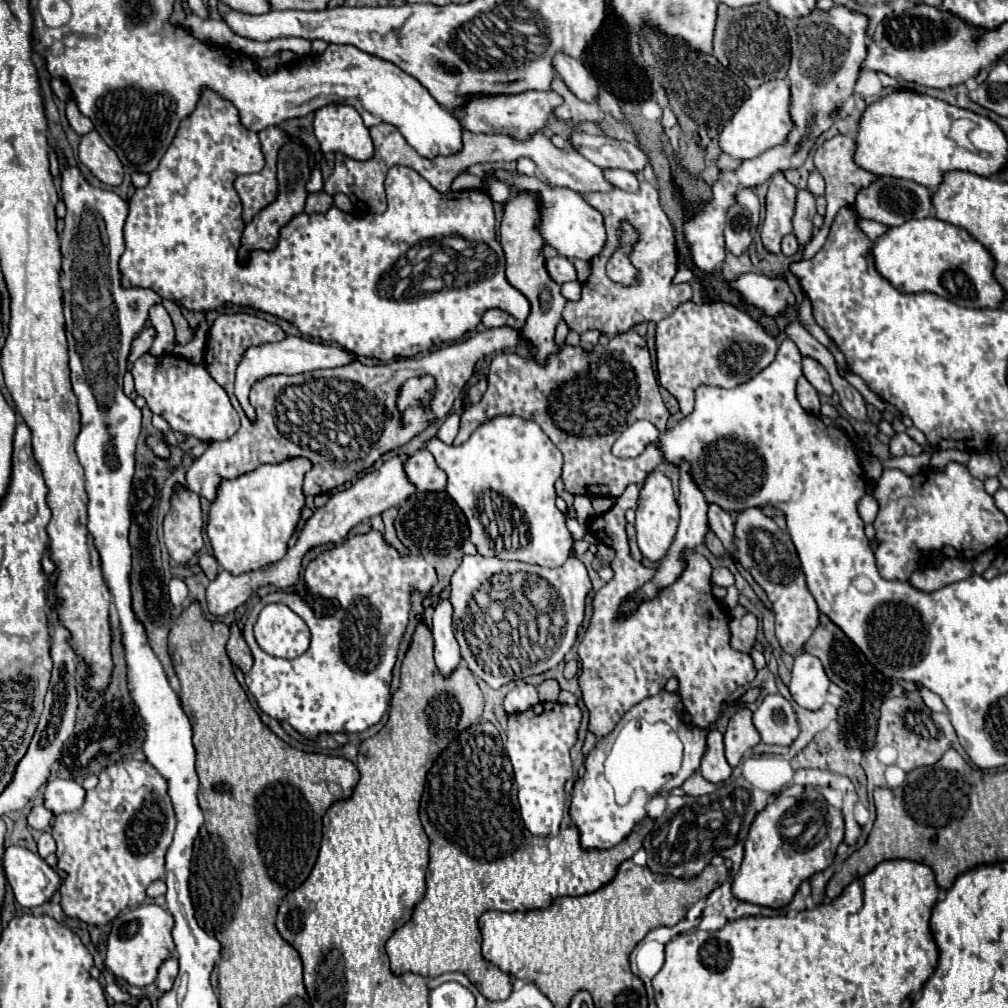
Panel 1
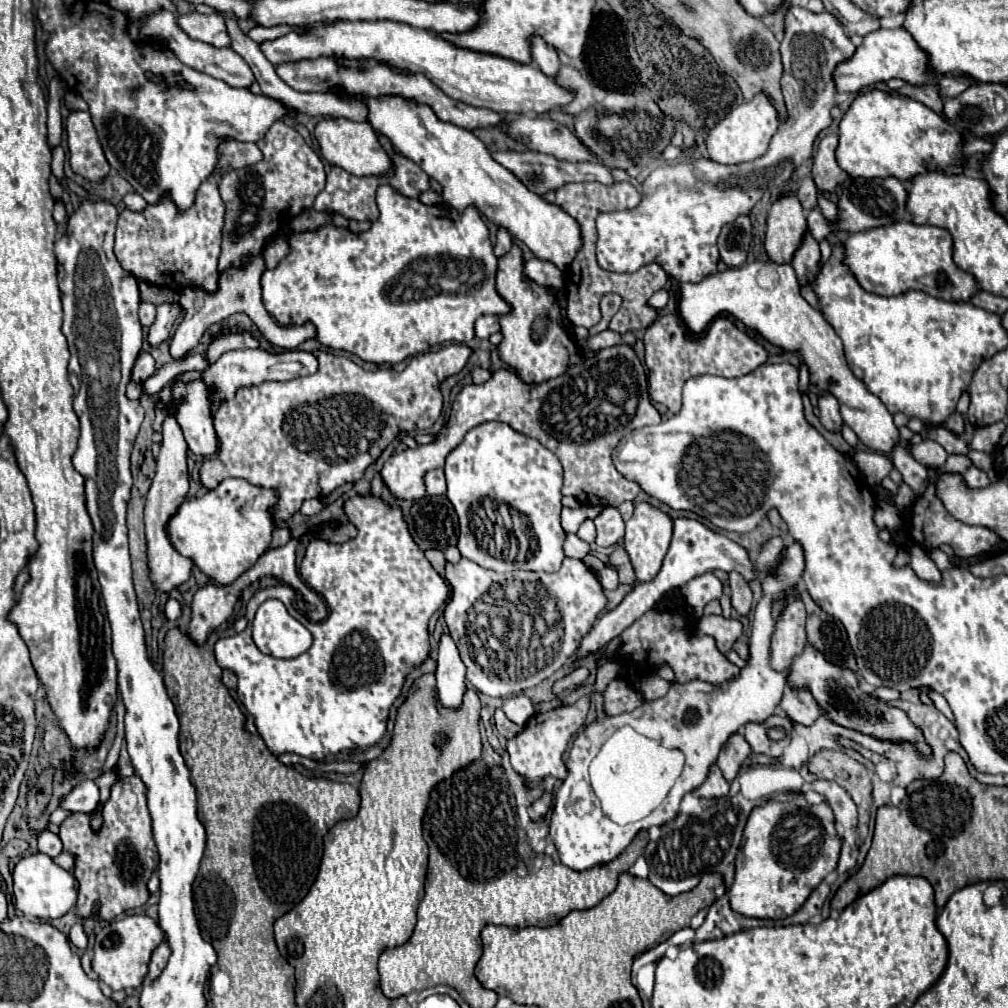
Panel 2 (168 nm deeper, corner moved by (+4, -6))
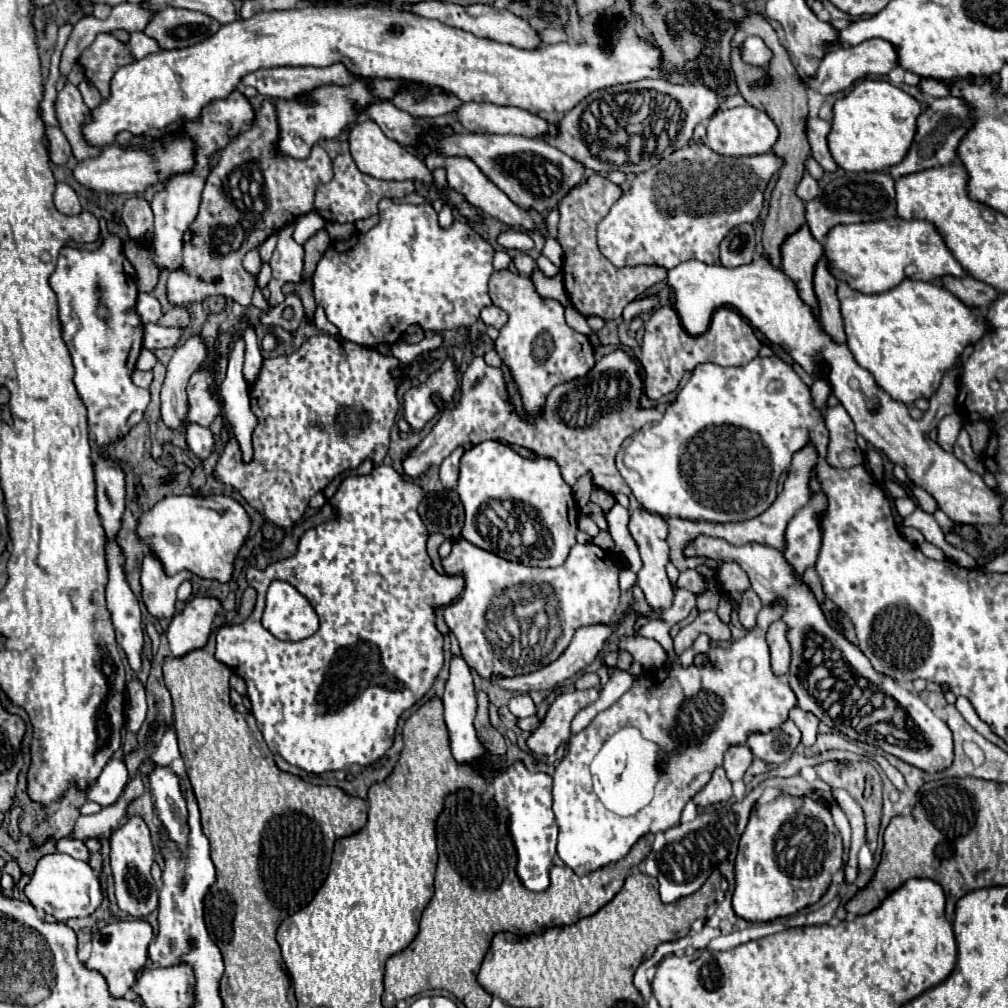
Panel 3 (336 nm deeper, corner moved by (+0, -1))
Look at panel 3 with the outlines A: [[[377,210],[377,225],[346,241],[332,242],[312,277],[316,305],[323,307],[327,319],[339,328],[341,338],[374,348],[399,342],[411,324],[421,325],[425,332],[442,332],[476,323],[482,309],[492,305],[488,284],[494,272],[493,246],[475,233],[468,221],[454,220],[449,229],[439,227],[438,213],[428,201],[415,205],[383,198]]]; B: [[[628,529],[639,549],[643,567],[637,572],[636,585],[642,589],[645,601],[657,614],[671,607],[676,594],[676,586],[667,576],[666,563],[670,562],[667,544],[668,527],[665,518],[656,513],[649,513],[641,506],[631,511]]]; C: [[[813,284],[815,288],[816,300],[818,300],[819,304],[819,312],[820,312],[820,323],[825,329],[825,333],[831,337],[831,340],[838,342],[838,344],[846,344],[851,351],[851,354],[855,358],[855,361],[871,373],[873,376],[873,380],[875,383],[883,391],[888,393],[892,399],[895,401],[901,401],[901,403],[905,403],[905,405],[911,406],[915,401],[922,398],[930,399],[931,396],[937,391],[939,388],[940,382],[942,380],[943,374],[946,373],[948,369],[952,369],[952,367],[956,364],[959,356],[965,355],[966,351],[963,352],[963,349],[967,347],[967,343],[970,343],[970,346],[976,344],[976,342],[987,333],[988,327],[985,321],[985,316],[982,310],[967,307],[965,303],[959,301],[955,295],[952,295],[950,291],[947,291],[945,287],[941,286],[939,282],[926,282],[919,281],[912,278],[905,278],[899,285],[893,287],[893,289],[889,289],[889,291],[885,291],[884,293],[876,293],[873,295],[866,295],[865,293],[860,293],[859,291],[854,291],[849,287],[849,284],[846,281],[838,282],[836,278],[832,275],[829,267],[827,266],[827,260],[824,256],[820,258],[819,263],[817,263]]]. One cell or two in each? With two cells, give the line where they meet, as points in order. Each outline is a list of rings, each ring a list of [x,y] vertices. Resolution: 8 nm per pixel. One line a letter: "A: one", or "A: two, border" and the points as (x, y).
A: one
B: one
C: two, border (838, 282), (836, 294), (839, 301), (839, 312), (846, 343)

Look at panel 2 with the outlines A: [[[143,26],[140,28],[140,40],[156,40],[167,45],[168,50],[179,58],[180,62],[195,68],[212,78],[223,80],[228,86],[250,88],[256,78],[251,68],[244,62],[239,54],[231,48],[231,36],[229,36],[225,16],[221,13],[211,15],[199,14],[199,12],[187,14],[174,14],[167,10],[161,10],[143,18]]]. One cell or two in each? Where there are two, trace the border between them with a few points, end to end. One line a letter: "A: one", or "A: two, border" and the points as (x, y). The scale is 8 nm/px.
A: two, border (177, 15), (176, 21), (178, 25), (194, 39), (206, 41), (216, 47), (230, 45)

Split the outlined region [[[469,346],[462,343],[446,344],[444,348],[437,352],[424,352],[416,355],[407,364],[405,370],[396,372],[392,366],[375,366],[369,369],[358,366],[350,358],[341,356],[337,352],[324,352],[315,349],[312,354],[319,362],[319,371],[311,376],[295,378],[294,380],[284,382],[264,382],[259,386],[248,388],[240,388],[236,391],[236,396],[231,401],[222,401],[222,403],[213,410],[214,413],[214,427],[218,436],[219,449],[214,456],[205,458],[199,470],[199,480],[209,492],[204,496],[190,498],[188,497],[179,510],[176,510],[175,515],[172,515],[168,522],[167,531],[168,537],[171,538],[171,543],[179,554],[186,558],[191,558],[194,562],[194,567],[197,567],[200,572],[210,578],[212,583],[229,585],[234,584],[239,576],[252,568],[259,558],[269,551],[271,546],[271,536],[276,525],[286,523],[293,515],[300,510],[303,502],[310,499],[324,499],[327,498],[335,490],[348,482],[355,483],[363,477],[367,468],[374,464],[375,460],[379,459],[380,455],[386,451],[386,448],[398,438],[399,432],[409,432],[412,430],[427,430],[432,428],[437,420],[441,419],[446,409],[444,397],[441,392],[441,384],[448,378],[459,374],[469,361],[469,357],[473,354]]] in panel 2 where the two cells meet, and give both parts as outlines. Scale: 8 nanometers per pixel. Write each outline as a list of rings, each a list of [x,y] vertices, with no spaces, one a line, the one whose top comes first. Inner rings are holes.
[[[446,344],[437,352],[416,355],[405,370],[396,372],[392,366],[375,366],[366,370],[337,352],[315,349],[311,353],[319,362],[316,374],[240,388],[234,399],[222,401],[213,410],[219,449],[214,456],[203,460],[197,480],[207,490],[213,490],[222,480],[232,477],[244,478],[254,486],[276,489],[279,501],[275,523],[286,523],[306,500],[327,498],[336,488],[361,479],[367,468],[398,438],[399,432],[432,428],[443,416],[441,410],[446,409],[441,384],[465,368],[473,351],[466,344]]]
[[[225,478],[201,498],[188,497],[179,506],[168,522],[168,537],[179,554],[191,558],[212,583],[234,584],[269,551],[278,501],[276,489],[254,486],[244,478]]]

